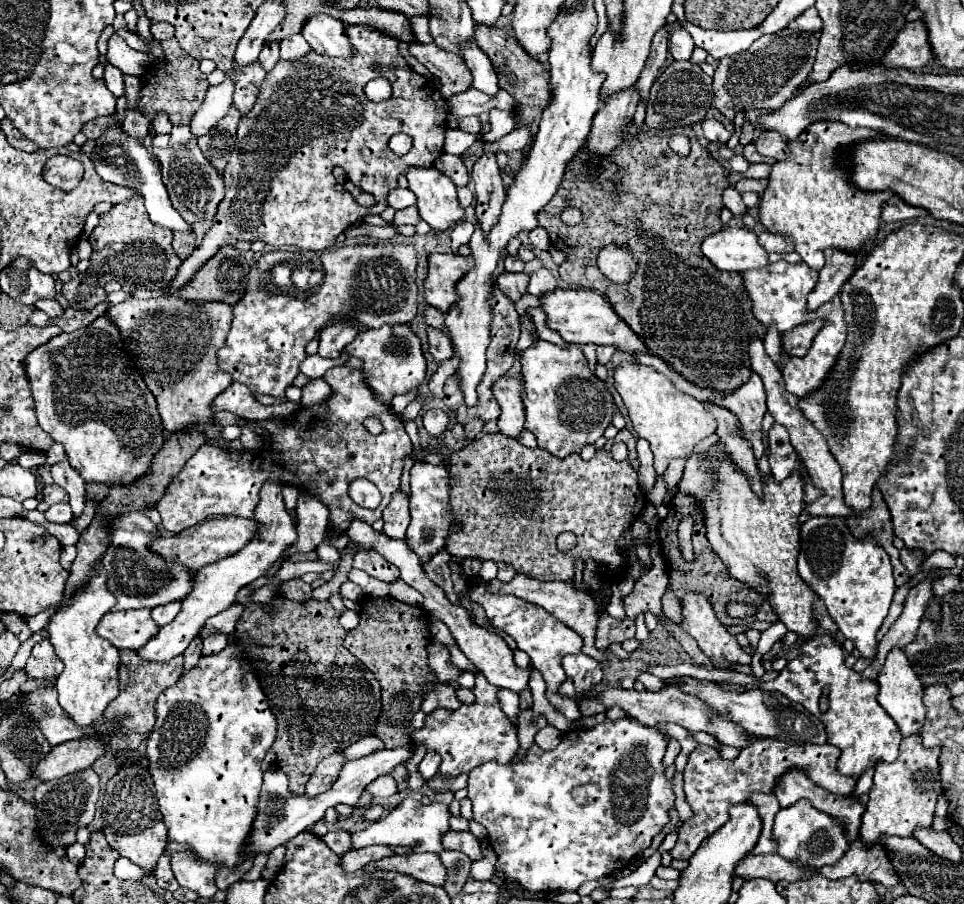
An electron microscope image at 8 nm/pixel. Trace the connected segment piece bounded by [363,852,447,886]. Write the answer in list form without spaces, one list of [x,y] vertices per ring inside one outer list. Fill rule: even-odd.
[[[411,854],[411,856],[391,856],[385,860],[379,860],[377,864],[367,864],[363,870],[375,872],[375,870],[389,870],[389,872],[399,872],[407,874],[419,882],[427,882],[433,886],[443,886],[447,878],[447,868],[439,860],[437,854]]]

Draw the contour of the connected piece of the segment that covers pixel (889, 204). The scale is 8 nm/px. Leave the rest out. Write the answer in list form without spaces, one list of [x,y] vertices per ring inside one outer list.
[[[893,194],[893,198],[889,198],[885,204],[883,204],[883,214],[881,218],[885,222],[899,222],[899,220],[911,220],[915,216],[919,216],[921,210],[903,202],[897,194]]]

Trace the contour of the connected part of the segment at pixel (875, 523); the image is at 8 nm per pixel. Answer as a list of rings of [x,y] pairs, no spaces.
[[[875,488],[873,490],[873,502],[871,510],[863,514],[853,514],[847,518],[847,524],[853,532],[855,538],[863,538],[867,534],[875,534],[879,544],[887,550],[887,554],[893,558],[893,568],[895,568],[895,580],[903,586],[909,578],[907,568],[899,560],[899,550],[893,546],[893,526],[891,526],[891,514],[887,510],[887,504],[881,496],[881,492]]]

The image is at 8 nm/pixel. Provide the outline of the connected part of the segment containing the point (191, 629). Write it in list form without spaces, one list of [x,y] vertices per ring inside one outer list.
[[[265,484],[265,488],[261,490],[261,502],[255,510],[255,522],[257,522],[255,536],[251,538],[251,542],[243,550],[239,550],[237,554],[233,554],[229,558],[221,558],[221,560],[193,572],[193,588],[181,600],[181,612],[177,614],[177,618],[173,622],[163,626],[155,638],[151,638],[141,650],[137,650],[137,654],[141,654],[141,658],[171,660],[173,656],[183,654],[185,648],[189,646],[189,642],[199,634],[205,620],[227,610],[235,602],[239,588],[243,588],[249,582],[263,576],[273,566],[273,562],[283,554],[283,550],[289,544],[293,544],[293,540],[297,538],[293,520],[287,514],[285,504],[283,504],[279,484]]]

